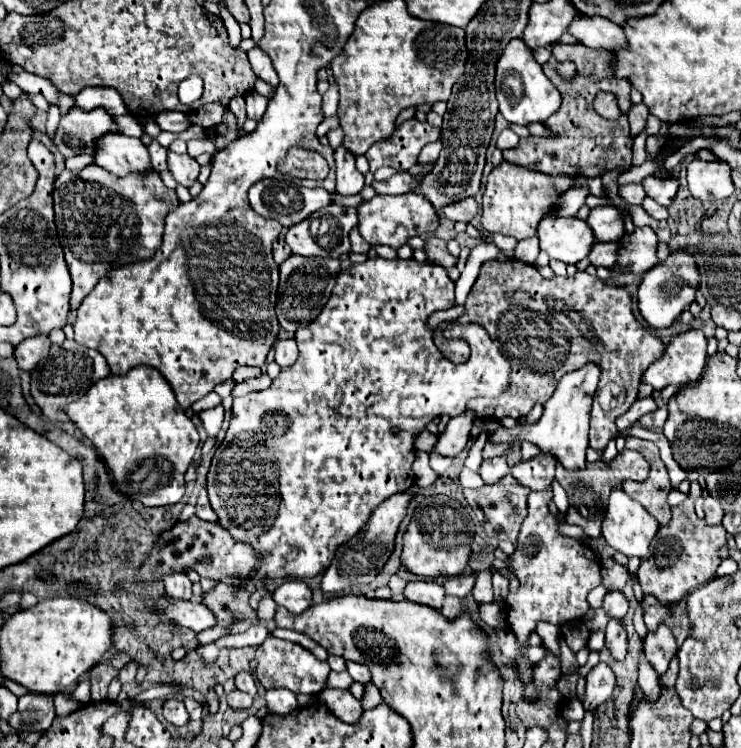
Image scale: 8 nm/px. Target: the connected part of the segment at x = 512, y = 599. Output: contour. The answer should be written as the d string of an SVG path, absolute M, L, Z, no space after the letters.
M551 491L529 495L529 515L521 525L517 549L505 561L519 579L519 589L509 591L505 599L505 615L521 647L527 647L527 639L539 621L565 625L581 619L589 611L587 593L601 585L599 557L581 541L557 533L557 519L547 509L551 499Z

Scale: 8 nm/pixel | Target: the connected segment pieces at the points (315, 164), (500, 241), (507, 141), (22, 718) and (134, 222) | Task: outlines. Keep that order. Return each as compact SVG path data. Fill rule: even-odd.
M291 147L285 159L279 163L279 171L299 179L325 179L329 167L319 153L303 147Z
M493 235L493 241L499 247L499 255L495 257L495 261L509 261L509 259L513 259L513 251L515 251L515 245L517 245L517 241L513 237Z
M505 129L497 139L497 149L501 149L501 151L503 149L513 149L517 143L519 143L519 135L513 133L511 129Z
M27 693L19 699L19 711L15 715L11 715L9 725L15 729L45 731L45 729L49 729L53 719L55 719L53 697Z
M97 165L77 173L61 171L53 191L57 237L71 273L71 311L111 269L151 259L161 245L163 221L179 205L175 191L167 189L157 173L147 177L115 177Z

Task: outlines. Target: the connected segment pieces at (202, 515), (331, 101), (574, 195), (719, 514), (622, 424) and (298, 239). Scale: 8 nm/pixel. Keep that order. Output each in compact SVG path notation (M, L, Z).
M201 491L199 499L197 499L197 517L199 517L199 519L203 519L203 521L217 523L217 515L215 515L215 511L213 511L213 509L211 509L211 505L209 505L207 491Z
M331 79L329 89L323 95L323 113L325 113L325 117L333 117L337 113L337 95L339 95L337 83L335 83L335 79Z
M575 187L571 189L571 193L563 193L563 197L559 197L559 209L555 209L555 213L551 213L553 217L571 217L577 215L577 211L585 205L585 199L591 195L589 187Z
M705 497L703 513L705 513L705 521L709 525L719 525L723 519L723 509L721 509L719 501L715 501L715 497Z
M653 397L637 399L637 401L629 407L629 411L623 413L623 415L617 419L617 429L619 429L619 431L625 431L627 427L635 425L643 415L647 415L647 413L651 413L651 411L655 411L655 409L657 409L657 405L655 405Z
M301 221L297 225L293 225L287 235L285 235L287 245L291 247L293 253L303 255L303 257L325 257L327 251L321 249L315 239L309 233L309 221Z

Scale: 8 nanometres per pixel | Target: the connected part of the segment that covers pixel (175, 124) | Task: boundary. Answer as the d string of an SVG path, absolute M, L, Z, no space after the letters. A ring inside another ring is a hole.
M163 111L157 115L157 125L163 129L163 131L171 131L171 133L181 133L181 131L187 131L191 121L189 121L189 115L185 113L179 113L179 111Z

